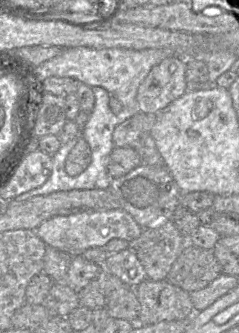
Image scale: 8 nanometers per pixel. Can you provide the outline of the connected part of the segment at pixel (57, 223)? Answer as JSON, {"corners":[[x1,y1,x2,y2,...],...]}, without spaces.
{"corners":[[118,208,55,216,41,223,35,231,46,245,64,251,74,257,82,256,90,248,105,247,110,240,115,238,130,242,137,239,143,229,132,215]]}

